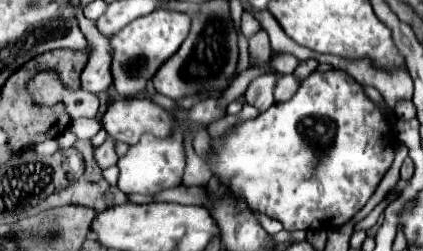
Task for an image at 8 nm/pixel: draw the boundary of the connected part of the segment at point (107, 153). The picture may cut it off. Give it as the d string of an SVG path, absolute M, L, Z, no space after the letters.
M109 137L97 151L95 151L95 161L101 169L107 169L107 167L113 167L117 163L117 155L113 153L113 139Z

